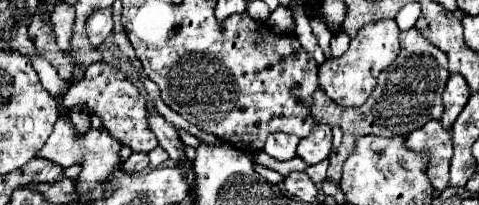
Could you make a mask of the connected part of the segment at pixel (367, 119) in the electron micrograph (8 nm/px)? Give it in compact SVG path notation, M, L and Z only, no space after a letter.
M411 27L401 33L401 51L397 59L379 75L377 87L367 99L365 105L361 107L341 107L335 105L321 89L313 93L313 117L317 123L327 123L327 125L341 125L343 129L343 143L337 151L329 155L329 171L327 177L333 181L341 179L341 169L343 161L353 153L355 141L361 135L379 135L379 137L393 137L393 135L403 135L409 133L409 115L419 115L419 121L415 119L415 125L421 123L425 125L427 121L441 119L443 117L443 101L441 93L445 89L445 83L449 79L447 71L447 55L431 45L417 27Z

